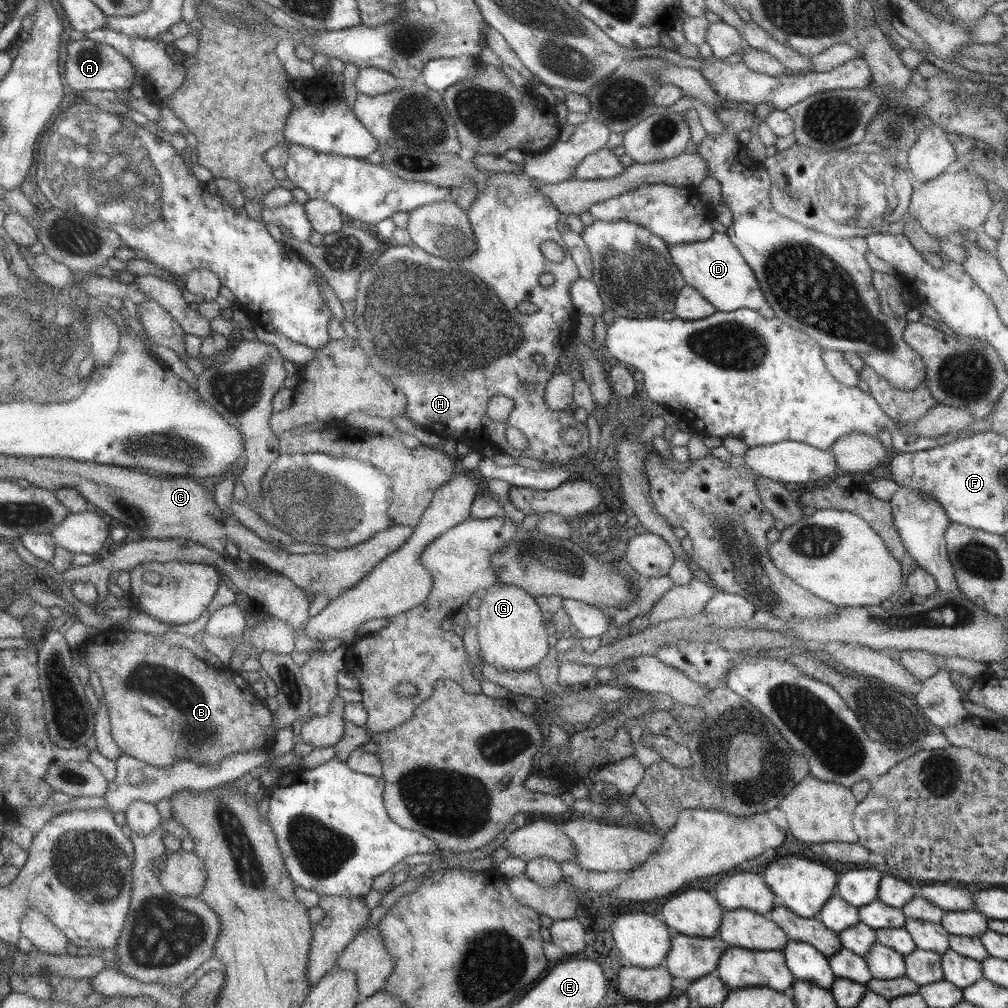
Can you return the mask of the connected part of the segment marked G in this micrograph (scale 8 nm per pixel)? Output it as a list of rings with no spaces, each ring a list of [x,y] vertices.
[[[515,586],[491,587],[479,594],[479,622],[475,632],[479,655],[484,663],[495,670],[527,670],[535,667],[552,643],[542,624],[541,610],[535,598]]]

